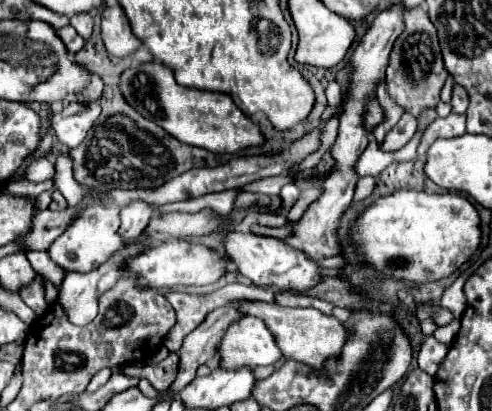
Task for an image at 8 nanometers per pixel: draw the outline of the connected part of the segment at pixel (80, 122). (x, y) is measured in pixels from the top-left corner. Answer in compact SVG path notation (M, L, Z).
M98 102L68 104L68 106L64 106L62 112L56 112L52 116L52 128L64 146L74 148L86 138L88 130L92 128L92 124L98 116L100 116Z

